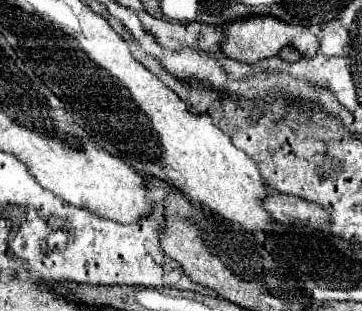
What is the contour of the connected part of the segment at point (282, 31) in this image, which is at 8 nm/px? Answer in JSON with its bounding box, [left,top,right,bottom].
[221,16,321,64]

